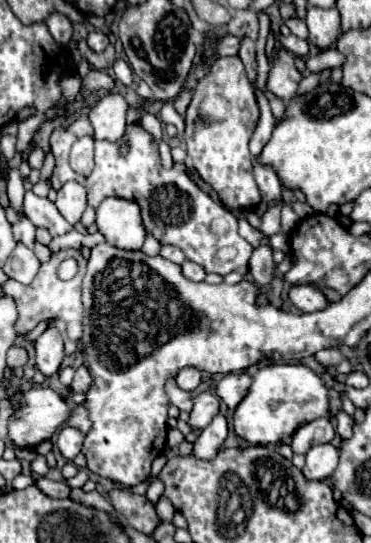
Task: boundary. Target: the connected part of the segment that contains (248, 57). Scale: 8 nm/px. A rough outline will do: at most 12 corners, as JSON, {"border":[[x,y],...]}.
{"border":[[241,38],[239,58],[247,76],[255,80],[255,42]]}

